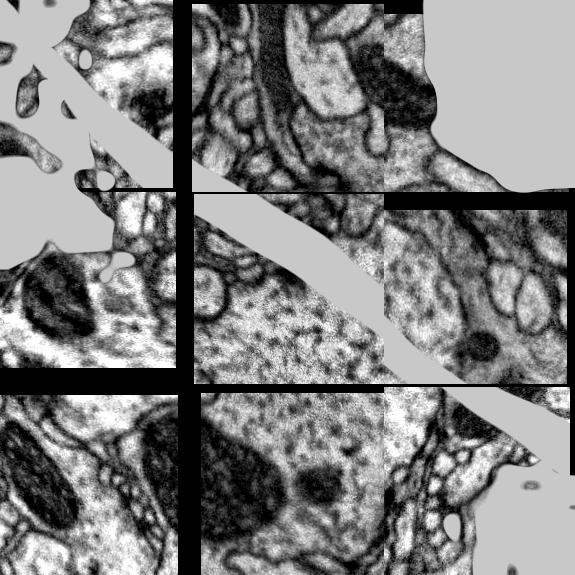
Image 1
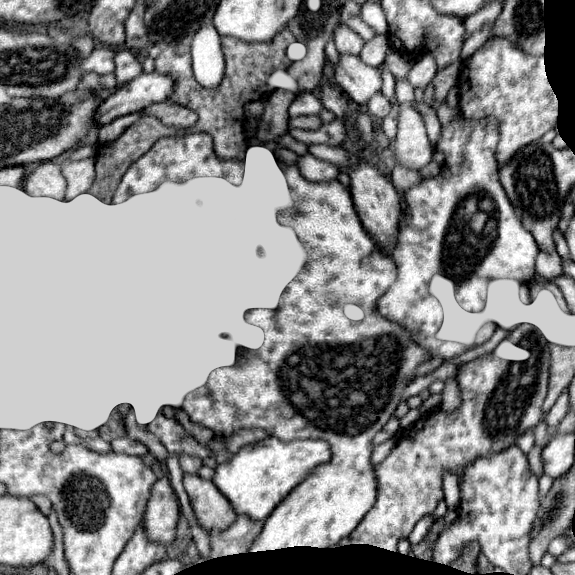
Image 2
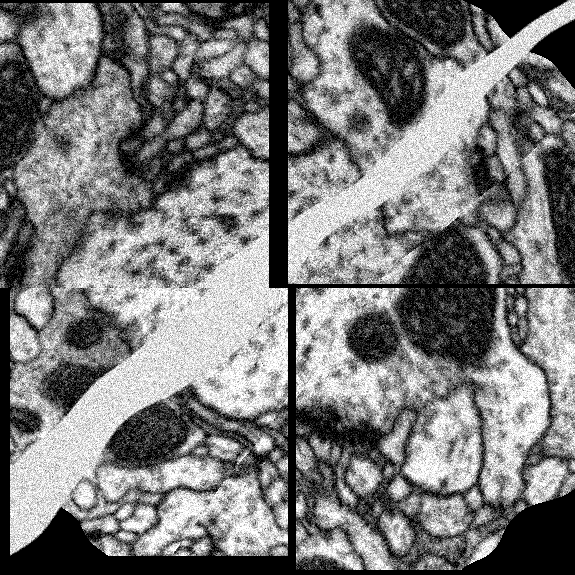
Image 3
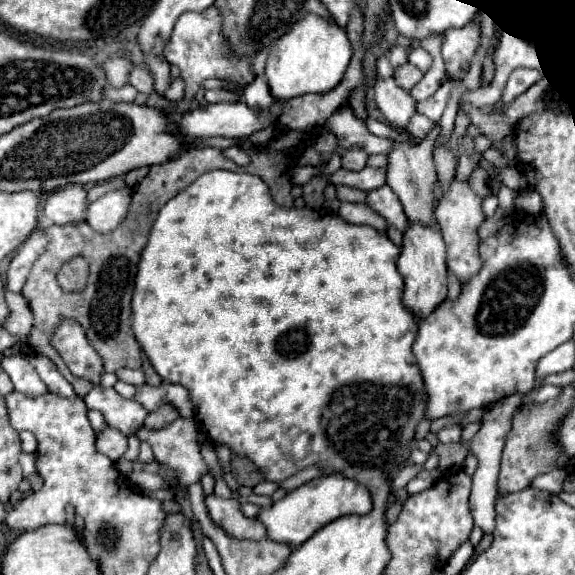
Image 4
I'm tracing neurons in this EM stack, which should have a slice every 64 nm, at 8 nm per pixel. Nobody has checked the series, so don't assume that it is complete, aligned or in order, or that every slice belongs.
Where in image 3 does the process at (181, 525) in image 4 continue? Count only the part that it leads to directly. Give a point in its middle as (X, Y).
(399, 532)

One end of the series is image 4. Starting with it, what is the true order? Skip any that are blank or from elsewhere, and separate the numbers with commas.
4, 2, 1, 3

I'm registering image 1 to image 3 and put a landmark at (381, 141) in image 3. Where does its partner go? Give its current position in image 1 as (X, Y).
(113, 327)

